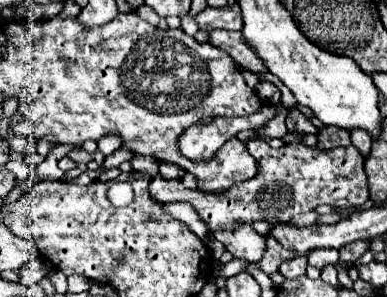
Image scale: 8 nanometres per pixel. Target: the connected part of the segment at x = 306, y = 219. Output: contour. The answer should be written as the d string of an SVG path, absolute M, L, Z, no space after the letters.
M311 211L311 213L303 213L303 215L295 215L291 221L289 221L289 225L295 225L295 227L309 227L309 225L313 225L315 221L317 221L317 213L315 211Z

